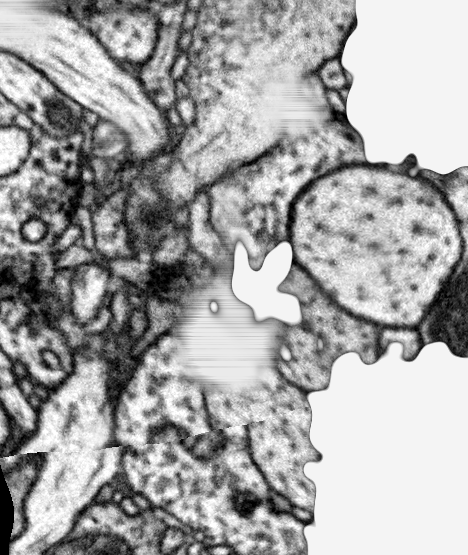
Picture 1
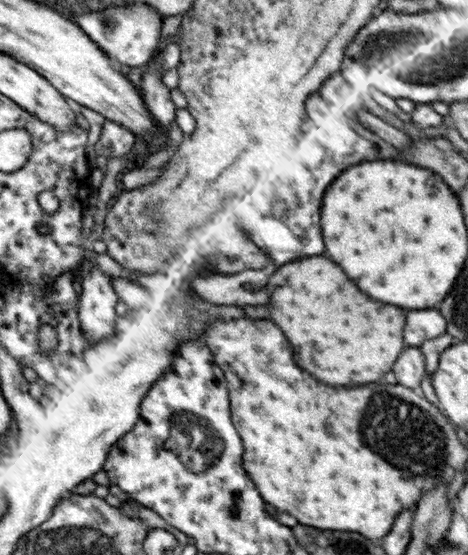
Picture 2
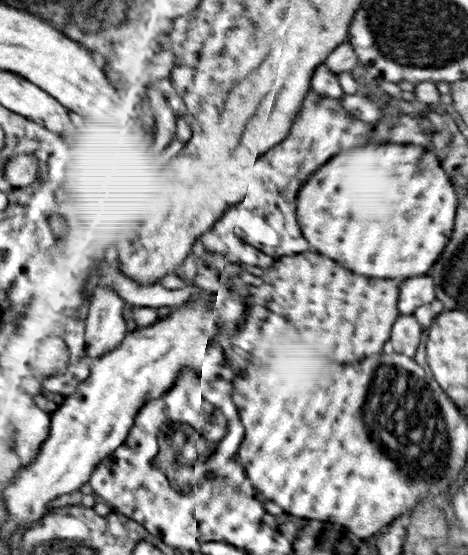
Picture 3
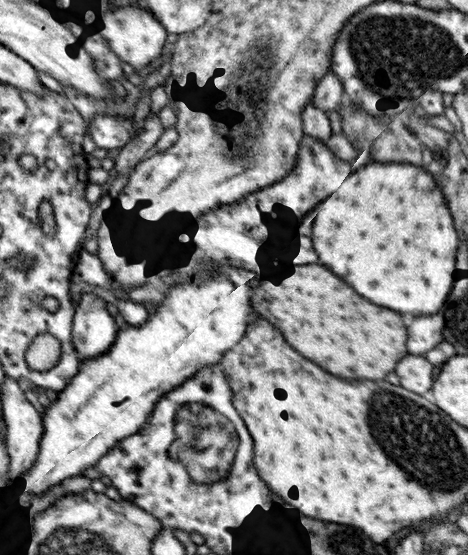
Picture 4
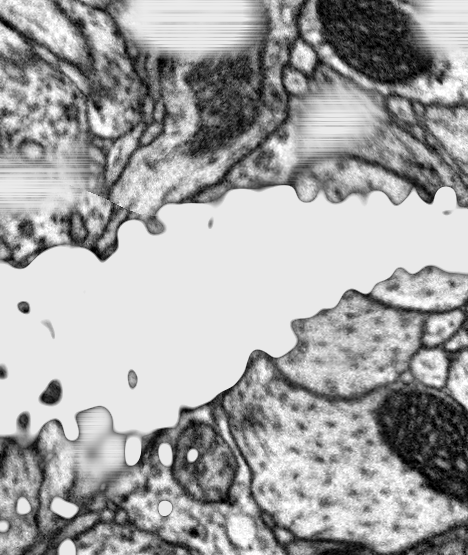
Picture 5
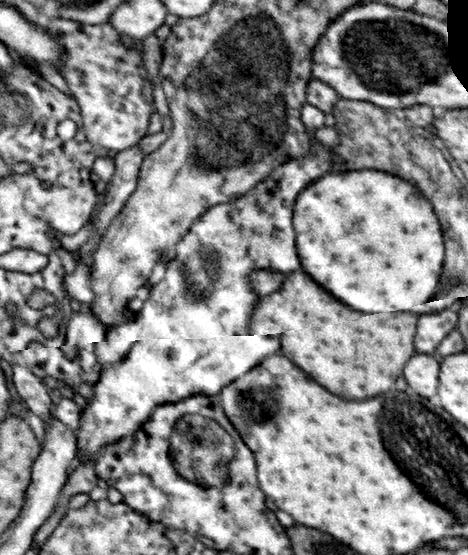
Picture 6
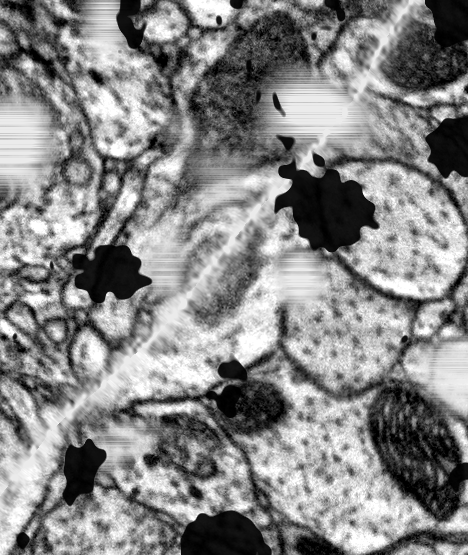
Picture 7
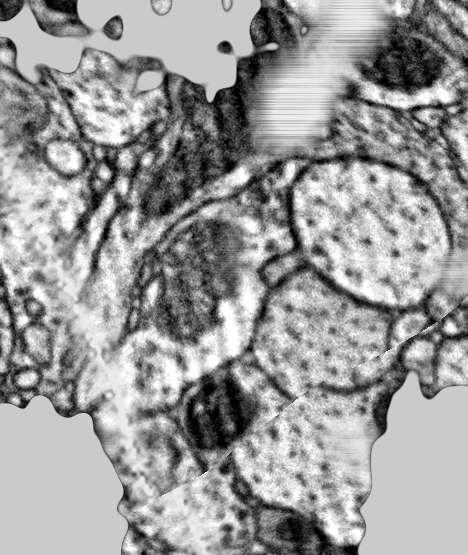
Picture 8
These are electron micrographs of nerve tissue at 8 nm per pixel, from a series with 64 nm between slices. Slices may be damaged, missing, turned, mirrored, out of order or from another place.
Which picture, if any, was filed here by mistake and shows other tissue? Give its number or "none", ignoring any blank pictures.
none

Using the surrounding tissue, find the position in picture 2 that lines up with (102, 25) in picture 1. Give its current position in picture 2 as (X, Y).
(101, 28)

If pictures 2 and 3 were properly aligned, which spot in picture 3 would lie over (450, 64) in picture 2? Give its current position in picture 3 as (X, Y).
(450, 46)

